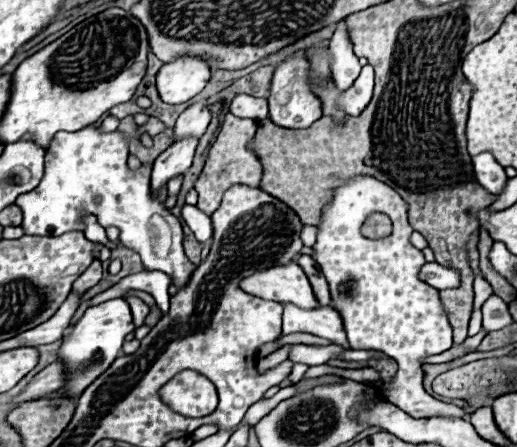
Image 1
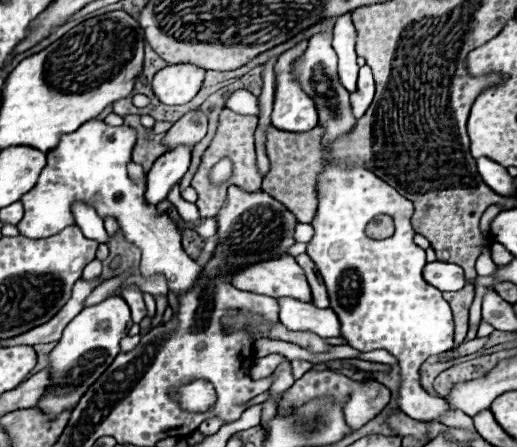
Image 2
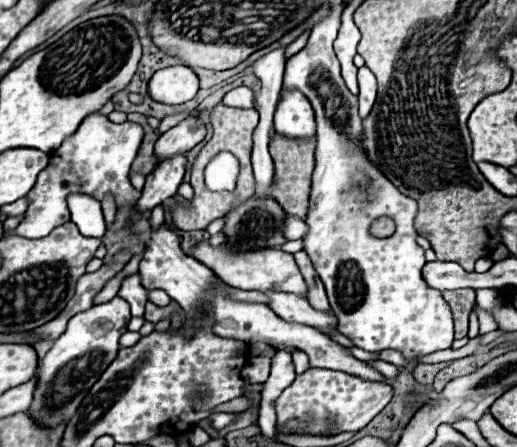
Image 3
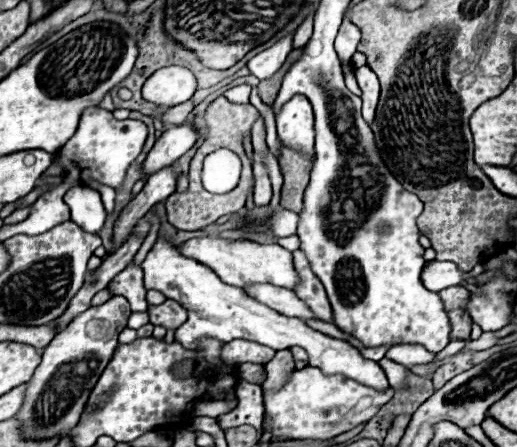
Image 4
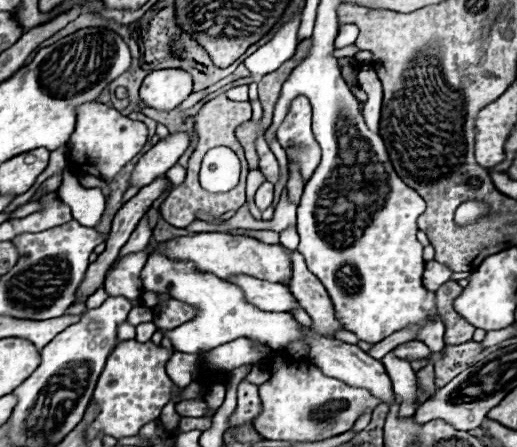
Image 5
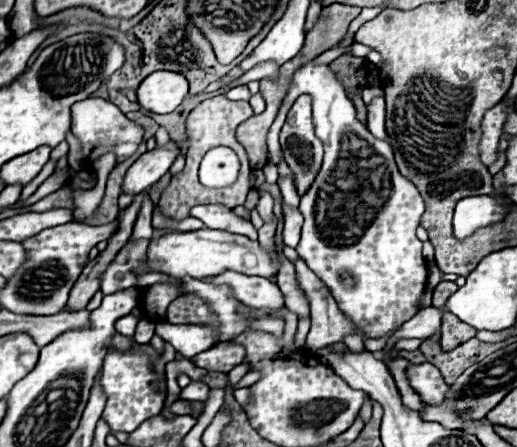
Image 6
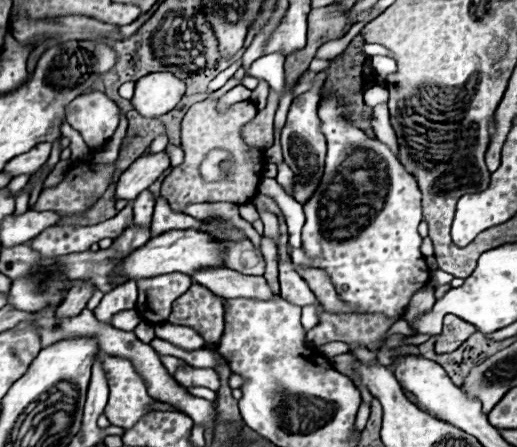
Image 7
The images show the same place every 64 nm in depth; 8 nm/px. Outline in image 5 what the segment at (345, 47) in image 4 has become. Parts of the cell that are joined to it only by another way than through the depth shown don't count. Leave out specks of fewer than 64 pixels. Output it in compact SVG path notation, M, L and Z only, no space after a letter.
M346 24L340 28L338 36L336 36L336 48L344 48L356 42L356 36L359 34L359 29L356 24Z

